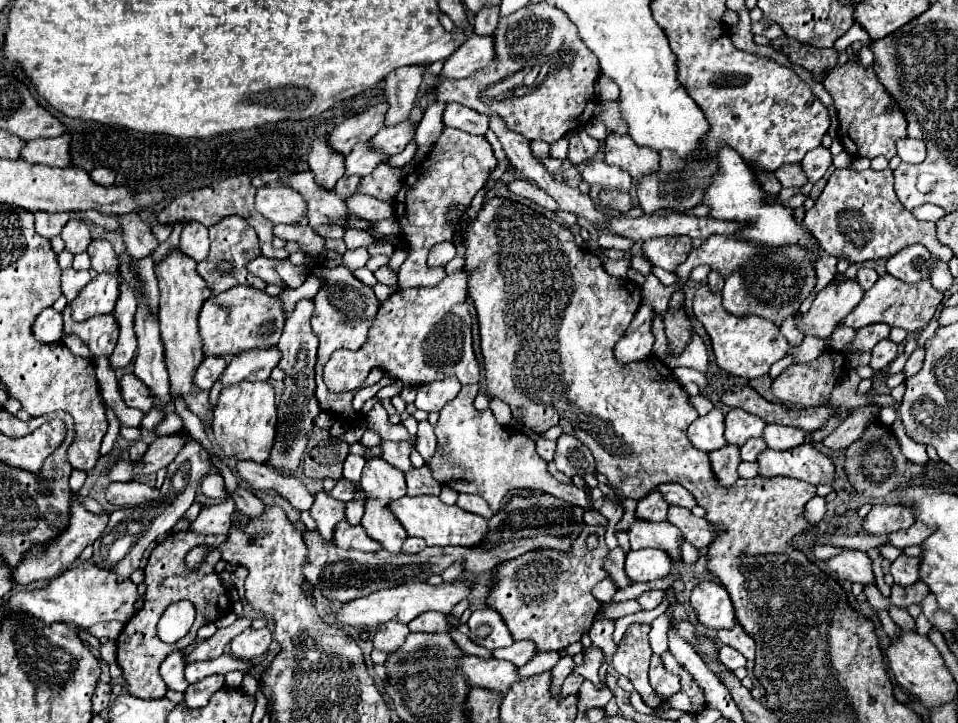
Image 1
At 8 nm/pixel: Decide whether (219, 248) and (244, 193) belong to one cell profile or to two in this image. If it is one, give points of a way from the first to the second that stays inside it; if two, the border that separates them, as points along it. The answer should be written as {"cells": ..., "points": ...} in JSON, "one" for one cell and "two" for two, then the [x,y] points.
{"cells":"two","points":[[209,229],[228,216],[241,216],[256,231],[259,245],[261,245],[261,255]]}

